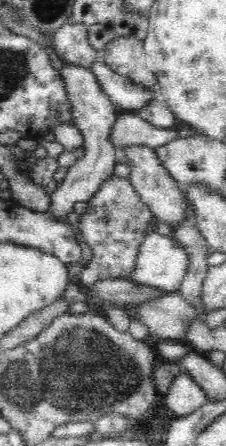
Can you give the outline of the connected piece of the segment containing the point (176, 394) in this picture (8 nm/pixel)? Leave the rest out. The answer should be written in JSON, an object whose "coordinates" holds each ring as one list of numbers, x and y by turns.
{"coordinates":[[182,371,170,384,170,390,163,400,172,414,181,417,197,411,206,404,208,397,195,380]]}

